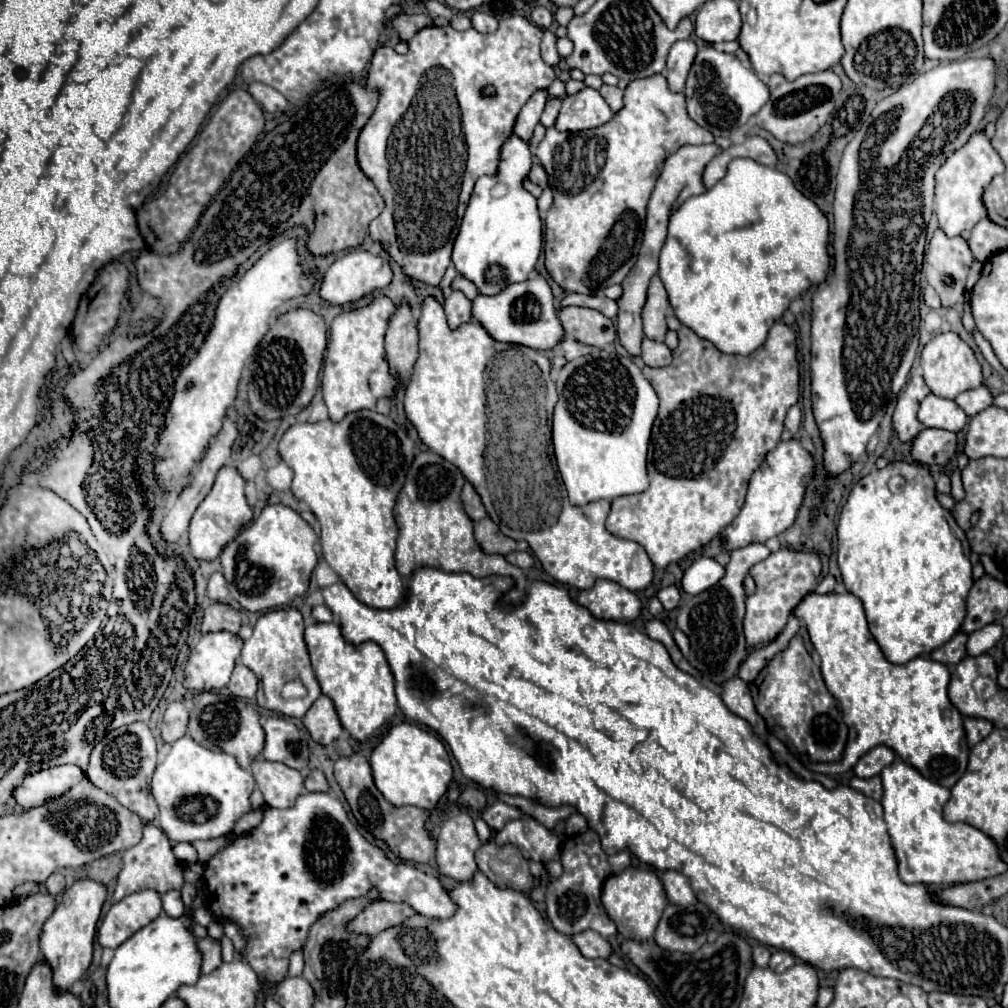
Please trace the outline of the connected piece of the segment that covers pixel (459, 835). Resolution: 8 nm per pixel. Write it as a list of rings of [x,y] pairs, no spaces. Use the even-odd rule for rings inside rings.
[[[466,810],[452,812],[436,834],[436,866],[442,876],[456,882],[472,880],[478,870],[474,852],[482,846],[474,822]]]

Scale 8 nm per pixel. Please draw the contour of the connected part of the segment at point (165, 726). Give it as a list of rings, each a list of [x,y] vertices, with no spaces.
[[[172,702],[168,710],[164,712],[162,720],[162,740],[164,742],[174,742],[186,734],[188,726],[188,710],[184,708],[182,702]]]

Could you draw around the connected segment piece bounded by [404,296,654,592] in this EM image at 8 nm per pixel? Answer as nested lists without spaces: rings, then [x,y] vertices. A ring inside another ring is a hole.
[[[428,296],[422,304],[418,332],[420,332],[418,360],[414,364],[410,382],[406,386],[406,396],[404,396],[406,418],[418,430],[420,440],[432,452],[438,452],[444,460],[450,460],[464,474],[464,478],[474,486],[474,490],[482,498],[488,516],[490,512],[490,518],[498,524],[500,532],[512,540],[526,540],[532,552],[536,554],[536,558],[540,560],[542,568],[554,580],[562,584],[574,586],[578,590],[590,590],[596,580],[606,578],[632,592],[644,590],[654,578],[654,564],[650,562],[646,550],[640,544],[606,532],[604,522],[610,512],[610,502],[598,500],[586,506],[572,506],[568,499],[564,500],[564,490],[558,480],[558,472],[556,472],[558,466],[556,466],[552,436],[550,436],[552,410],[558,402],[554,400],[556,386],[550,382],[550,360],[544,354],[536,358],[536,352],[540,350],[528,348],[530,350],[530,356],[528,356],[520,352],[520,350],[526,350],[526,346],[496,342],[494,338],[488,336],[488,332],[478,322],[468,322],[456,330],[450,330],[446,324],[444,308],[442,304],[438,304],[434,296]],[[484,370],[488,372],[488,384],[486,384]],[[536,430],[540,430],[542,436],[534,436]],[[592,560],[598,560],[598,566],[590,566]]]

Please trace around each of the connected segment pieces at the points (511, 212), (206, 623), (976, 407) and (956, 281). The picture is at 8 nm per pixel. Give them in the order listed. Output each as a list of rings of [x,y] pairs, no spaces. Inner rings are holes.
[[[510,136],[500,152],[498,176],[482,176],[472,192],[460,232],[454,240],[452,262],[456,270],[476,284],[480,294],[494,296],[506,286],[528,280],[542,248],[542,222],[536,198],[524,190],[522,180],[530,172],[532,154],[528,142]],[[498,188],[504,188],[502,192]]]
[[[210,604],[204,610],[204,618],[202,618],[202,632],[220,632],[220,630],[228,630],[228,632],[238,632],[240,626],[246,622],[246,612],[242,610],[234,610],[228,604]]]
[[[978,386],[974,390],[966,390],[956,396],[956,404],[966,412],[966,416],[976,416],[992,404],[992,394],[986,386]]]
[[[936,230],[936,234],[932,236],[932,240],[928,244],[928,250],[924,254],[922,272],[928,280],[928,284],[938,292],[938,296],[942,300],[942,306],[956,306],[956,304],[962,302],[966,276],[968,276],[972,260],[974,260],[974,256],[972,256],[972,252],[968,248],[968,242],[964,238],[960,238],[960,236],[948,238],[942,230]]]

